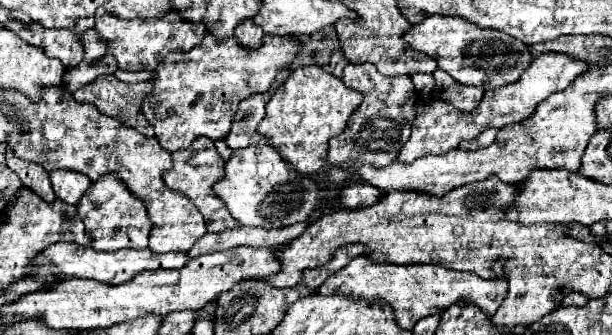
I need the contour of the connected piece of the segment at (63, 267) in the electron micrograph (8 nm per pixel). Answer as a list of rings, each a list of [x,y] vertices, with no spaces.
[[[51,244],[47,250],[43,250],[33,264],[55,264],[57,274],[61,278],[91,278],[105,284],[121,284],[131,280],[135,274],[145,270],[159,270],[159,268],[183,268],[187,262],[187,254],[183,252],[167,252],[167,254],[155,254],[149,248],[143,250],[117,250],[117,252],[97,252],[91,246],[77,246],[77,244]]]

